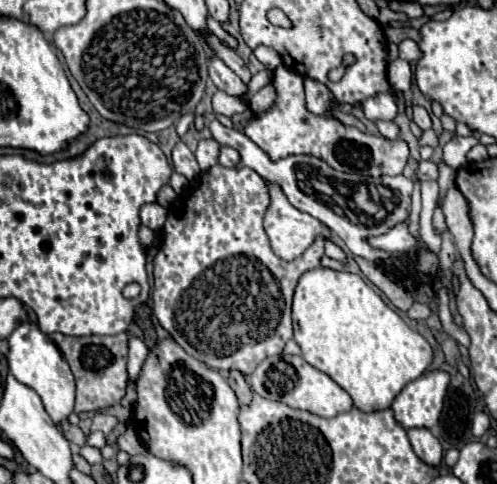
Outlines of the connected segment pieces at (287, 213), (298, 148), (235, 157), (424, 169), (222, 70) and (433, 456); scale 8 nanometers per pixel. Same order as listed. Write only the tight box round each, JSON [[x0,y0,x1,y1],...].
[[265,182,329,260],[243,64,409,176],[219,146,241,166],[417,160,439,180],[209,58,249,98],[407,430,443,464]]

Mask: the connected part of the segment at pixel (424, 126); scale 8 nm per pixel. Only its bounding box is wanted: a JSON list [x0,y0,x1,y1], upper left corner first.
[413,106,431,130]

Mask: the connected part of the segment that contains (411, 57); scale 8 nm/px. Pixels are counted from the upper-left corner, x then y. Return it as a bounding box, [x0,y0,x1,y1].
[399,40,423,62]

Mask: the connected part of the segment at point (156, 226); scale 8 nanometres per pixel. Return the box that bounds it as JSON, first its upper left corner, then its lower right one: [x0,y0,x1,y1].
[139,202,167,230]

